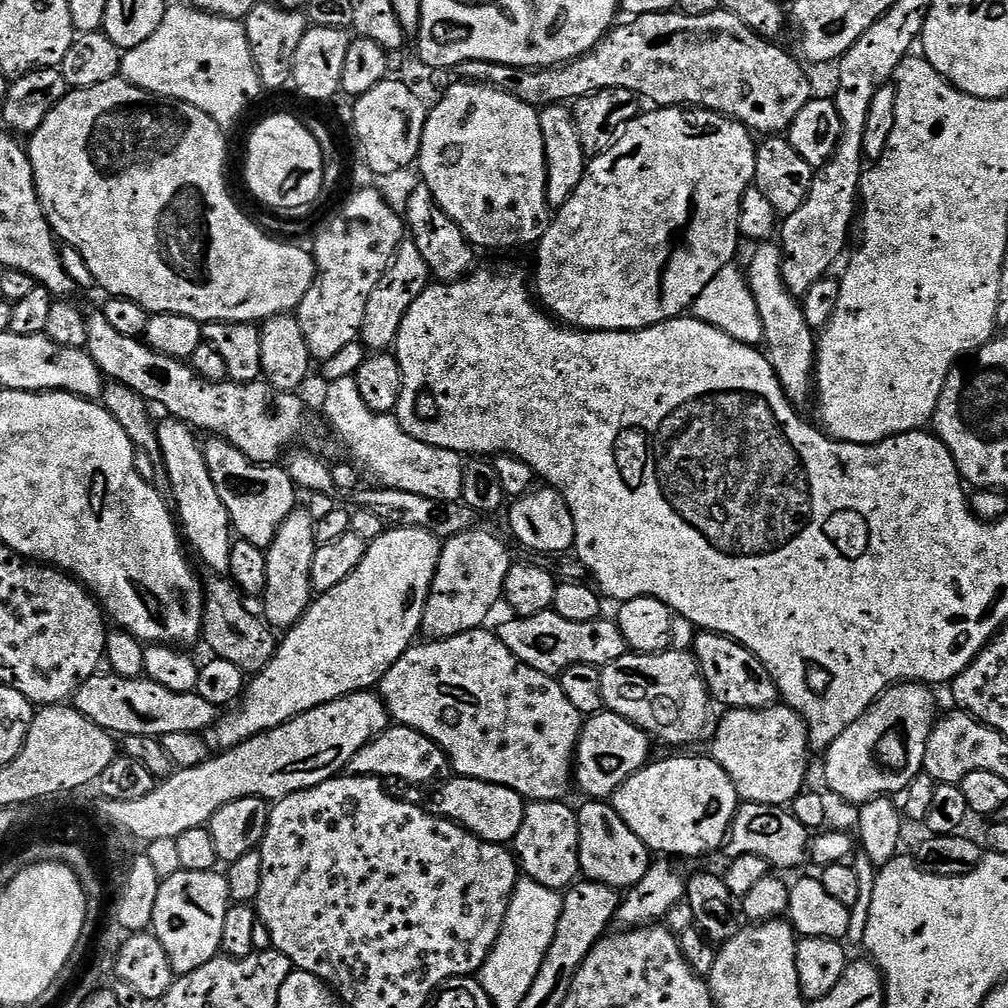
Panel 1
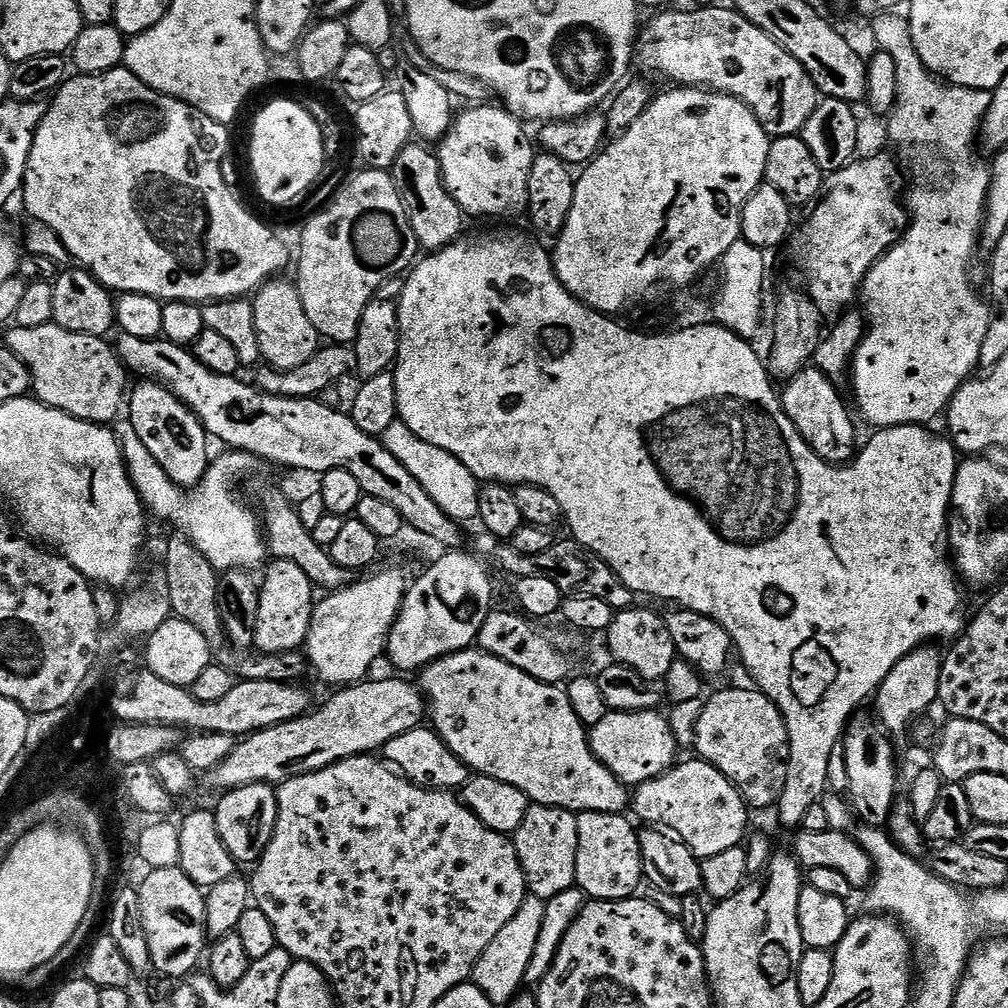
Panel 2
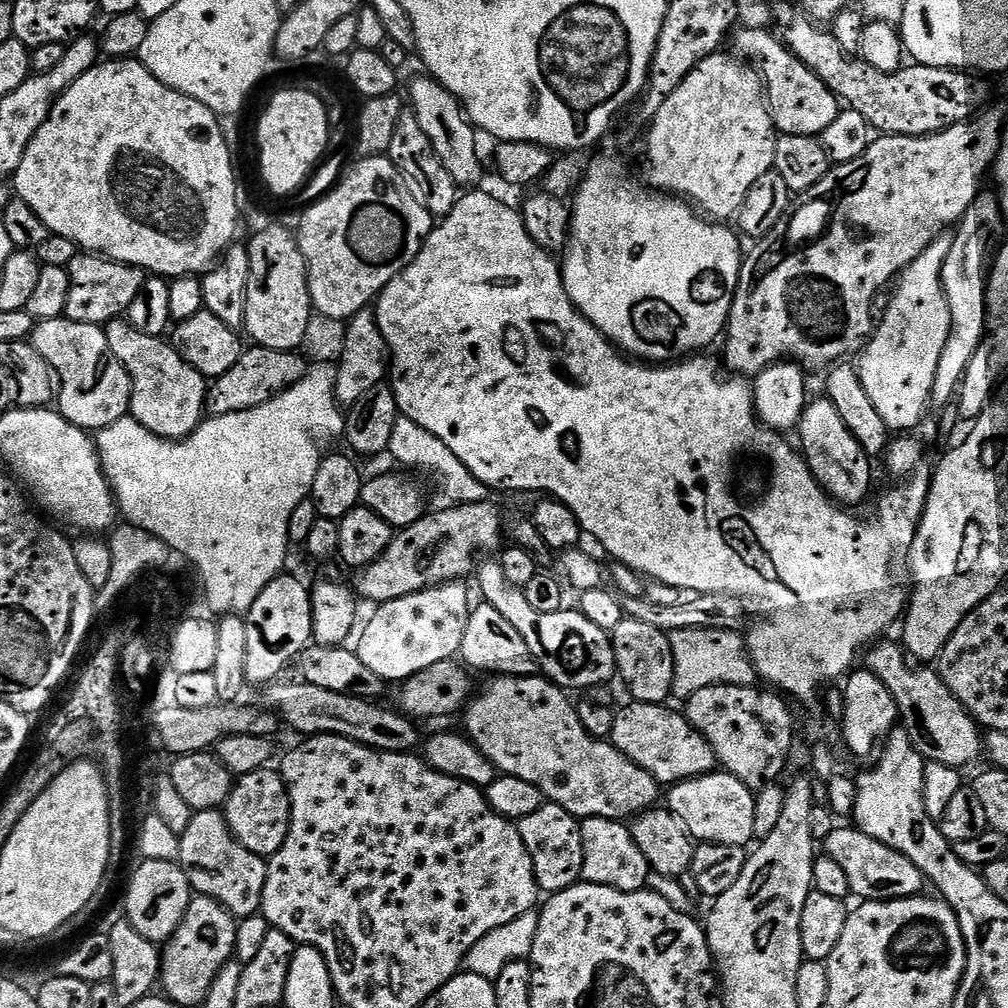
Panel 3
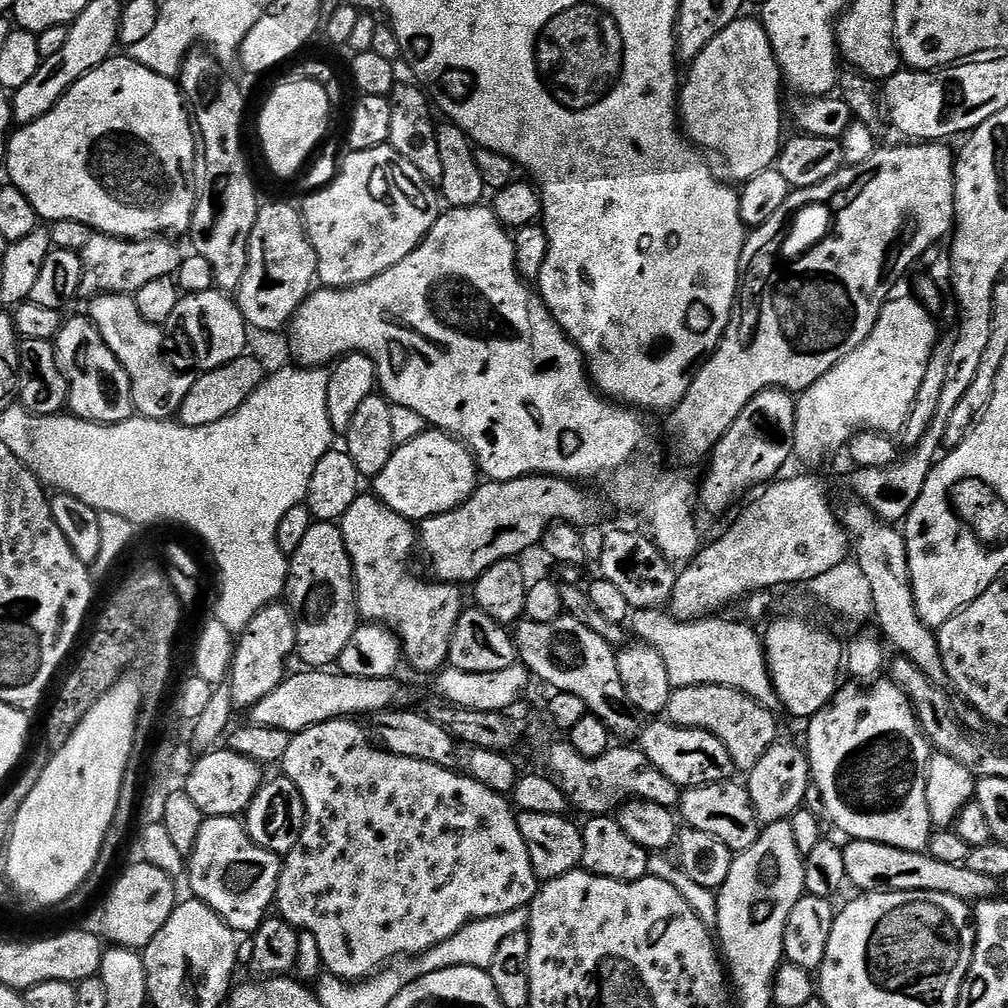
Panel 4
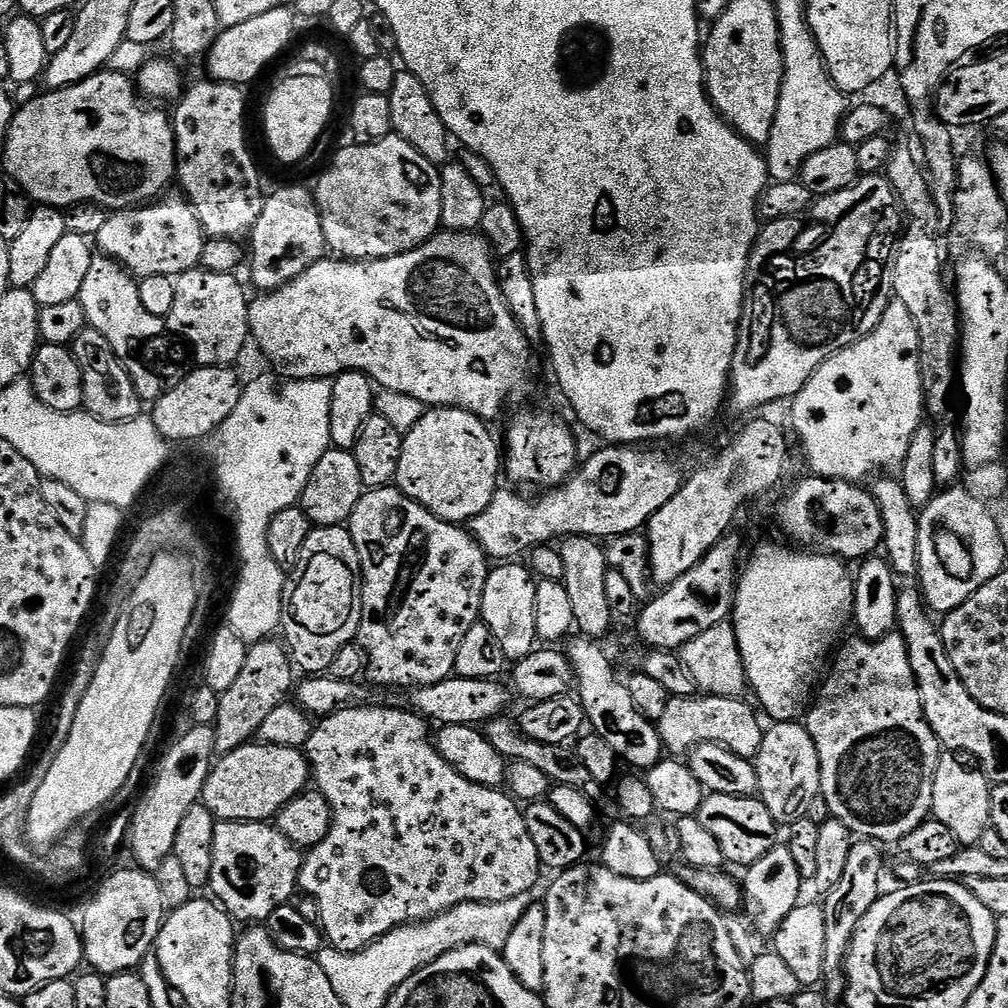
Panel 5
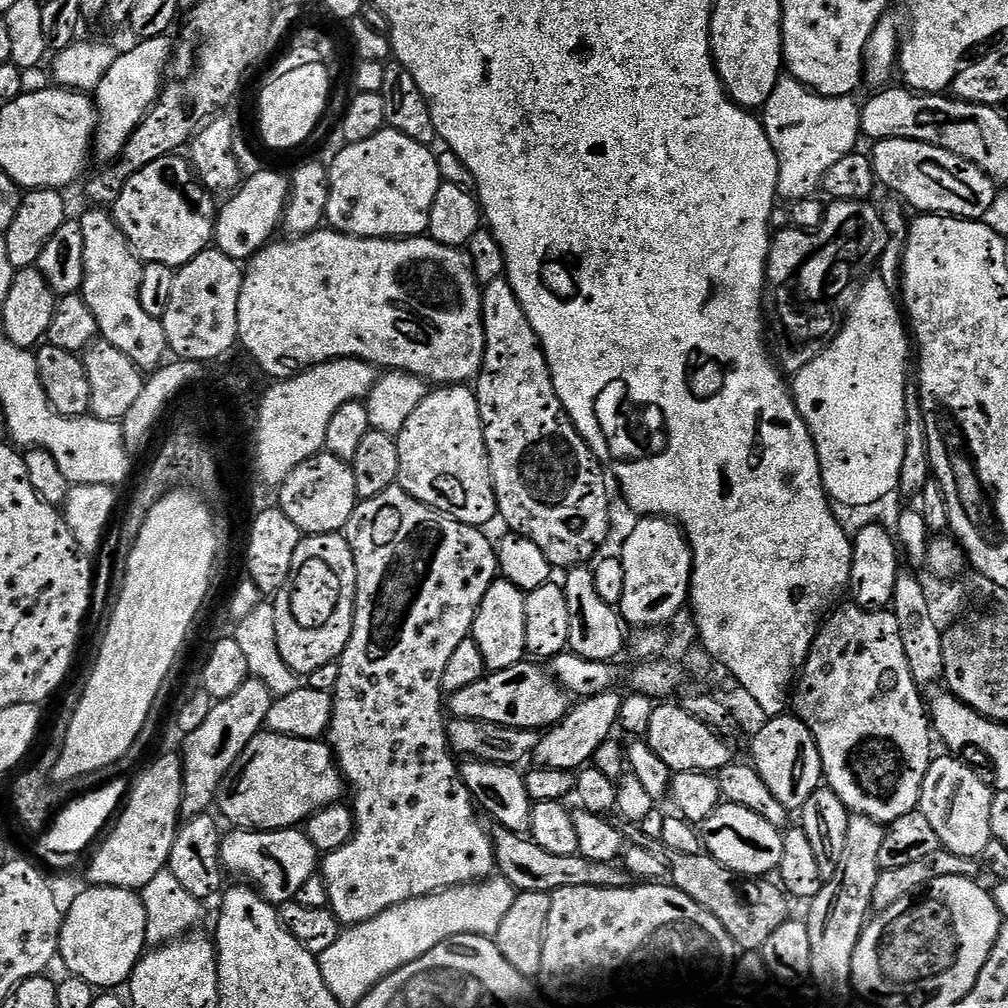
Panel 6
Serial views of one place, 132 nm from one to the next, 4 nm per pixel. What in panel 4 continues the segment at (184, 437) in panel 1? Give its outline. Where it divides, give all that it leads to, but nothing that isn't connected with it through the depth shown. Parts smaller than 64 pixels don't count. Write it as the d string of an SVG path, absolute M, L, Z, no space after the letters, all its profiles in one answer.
M131 295L93 296L90 303L87 315L130 377L133 409L147 420L172 420L179 413L182 402L186 402L186 394L190 394L193 377L179 376L164 361L160 351L164 348L165 329L146 322Z

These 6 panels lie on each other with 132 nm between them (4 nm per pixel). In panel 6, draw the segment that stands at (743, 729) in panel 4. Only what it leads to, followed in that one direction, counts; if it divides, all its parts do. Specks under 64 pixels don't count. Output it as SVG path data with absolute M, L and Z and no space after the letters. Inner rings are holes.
M660 702L656 704L654 714L650 717L647 741L648 745L662 762L674 774L694 770L695 772L719 773L720 769L733 763L732 748L727 739L708 724L704 724L688 713L679 703ZM728 743L728 744L727 744Z

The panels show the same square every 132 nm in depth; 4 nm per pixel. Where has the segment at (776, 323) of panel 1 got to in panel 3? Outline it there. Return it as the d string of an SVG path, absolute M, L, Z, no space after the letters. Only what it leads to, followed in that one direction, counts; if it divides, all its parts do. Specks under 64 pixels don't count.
M826 398L809 399L800 416L798 433L800 432L799 451L802 453L808 468L820 487L836 501L845 506L856 506L868 496L872 488L873 457L868 456L858 446L858 440L846 430L846 424L838 415L838 410Z

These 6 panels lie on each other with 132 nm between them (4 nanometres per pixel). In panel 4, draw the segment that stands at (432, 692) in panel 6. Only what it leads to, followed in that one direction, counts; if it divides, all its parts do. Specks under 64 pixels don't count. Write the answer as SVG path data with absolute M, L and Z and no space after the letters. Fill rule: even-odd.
M361 494L356 497L354 506L346 510L346 514L338 522L338 527L346 550L350 554L352 576L356 579L356 610L361 621L370 624L382 624L391 630L400 642L402 656L420 672L439 673L448 664L450 654L450 638L454 638L454 626L458 626L458 618L466 611L464 596L455 584L441 584L419 580L414 573L408 572L408 563L412 560L412 552L418 548L418 532L413 521L402 514L390 510L382 501L372 494ZM352 718L331 720L318 726L310 726L292 736L290 747L282 761L282 772L290 778L290 782L294 782L294 786L298 786L308 817L304 823L302 838L298 838L298 846L294 846L294 850L290 850L283 857L274 905L281 920L293 924L300 932L314 934L314 942L318 942L324 968L331 975L349 982L367 980L397 958L419 956L421 952L446 942L446 938L454 938L458 930L476 920L528 908L538 891L538 877L530 862L526 842L518 830L517 813L505 797L482 786L477 780L465 778L463 775L455 776L457 773L453 769L385 752L383 748L374 746L369 733L365 729L363 732L356 724L359 723Z

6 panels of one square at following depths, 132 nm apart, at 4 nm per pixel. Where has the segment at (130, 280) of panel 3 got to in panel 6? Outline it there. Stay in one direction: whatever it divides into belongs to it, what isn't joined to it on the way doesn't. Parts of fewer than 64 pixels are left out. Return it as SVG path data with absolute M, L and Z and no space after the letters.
M169 154L150 162L150 166L142 166L142 170L135 172L121 186L111 205L110 215L116 219L116 225L128 239L128 245L144 264L161 264L175 270L190 262L213 243L218 208L215 203L212 205L212 200L213 193L200 183L191 163L185 157L183 160L180 154Z

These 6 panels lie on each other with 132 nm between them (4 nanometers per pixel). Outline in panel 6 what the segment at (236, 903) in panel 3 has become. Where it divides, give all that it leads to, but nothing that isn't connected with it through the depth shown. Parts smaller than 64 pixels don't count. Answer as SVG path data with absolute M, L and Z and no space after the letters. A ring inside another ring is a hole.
M279 828L273 832L263 830L232 830L220 841L220 863L225 873L245 876L264 899L274 905L297 899L308 879L318 872L318 853L310 842L307 831ZM317 859L317 860L316 860ZM256 883L256 884L255 884Z

